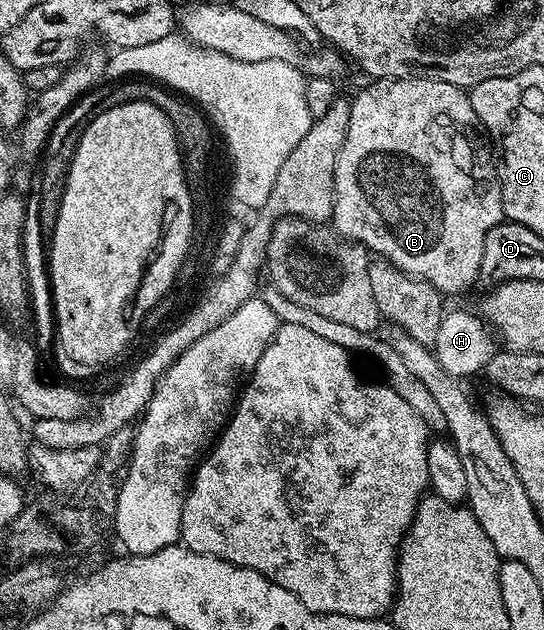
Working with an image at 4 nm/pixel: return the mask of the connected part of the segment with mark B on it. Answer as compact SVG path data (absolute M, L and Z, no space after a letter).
M382 77L369 80L367 83L369 85L357 97L351 98L352 110L346 131L346 143L342 143L342 151L338 151L338 159L334 167L334 207L331 228L335 229L341 237L355 241L357 245L363 245L369 254L389 261L394 267L409 273L411 277L429 281L434 288L440 290L441 294L456 293L459 289L466 288L472 280L475 282L479 278L486 235L490 235L495 225L505 220L498 165L494 160L493 150L491 153L484 146L485 138L478 128L472 98L454 83L442 83L429 77Z

